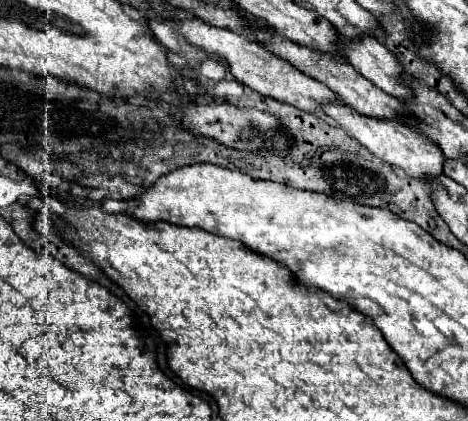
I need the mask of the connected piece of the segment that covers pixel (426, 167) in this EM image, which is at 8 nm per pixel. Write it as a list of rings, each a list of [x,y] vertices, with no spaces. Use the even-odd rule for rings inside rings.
[[[326,103],[326,105],[322,105],[322,111],[328,117],[332,117],[338,127],[348,131],[354,139],[358,139],[358,143],[364,145],[372,155],[380,157],[382,161],[386,161],[390,165],[402,167],[410,177],[432,179],[432,177],[442,175],[444,155],[442,155],[440,147],[434,145],[432,141],[428,141],[424,135],[416,133],[414,129],[410,129],[410,127],[398,123],[398,121],[374,119],[374,117],[368,117],[368,115],[360,115],[358,111],[354,111],[352,107],[348,107],[344,103]]]

